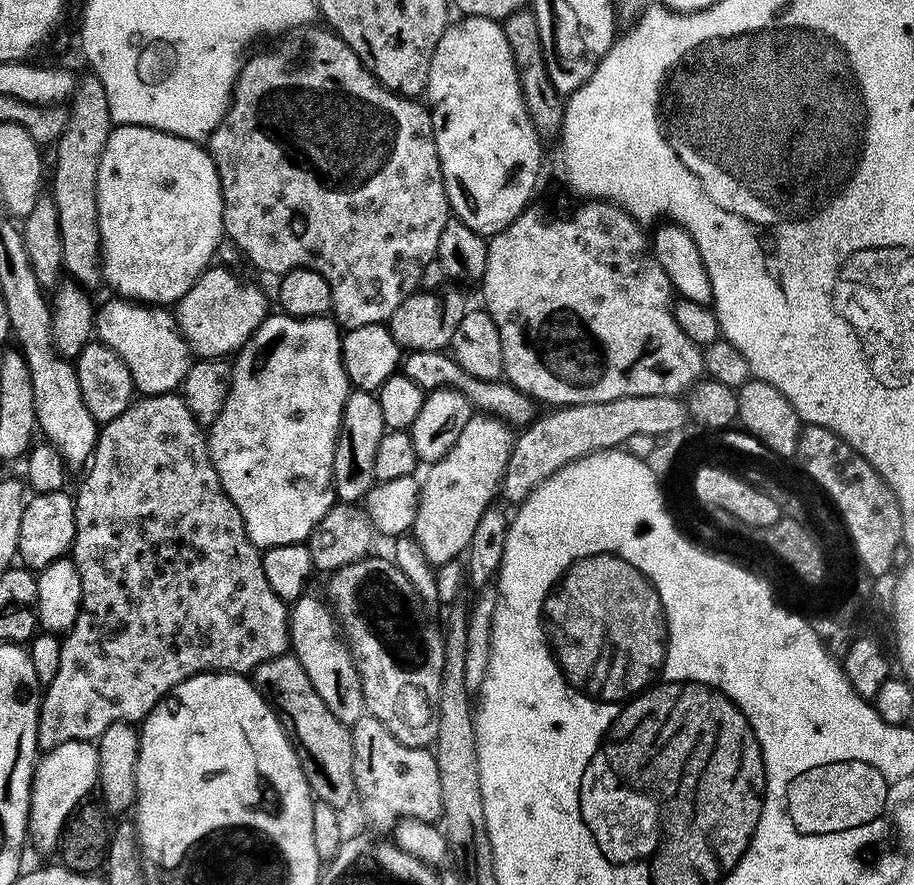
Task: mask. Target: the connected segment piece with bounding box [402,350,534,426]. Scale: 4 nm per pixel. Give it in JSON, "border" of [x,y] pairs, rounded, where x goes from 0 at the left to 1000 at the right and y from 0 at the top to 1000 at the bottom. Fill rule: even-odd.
{"border":[[[475,395],[447,397],[440,407],[440,423],[453,432],[457,432],[460,438],[465,441],[476,441],[479,438],[497,438],[516,455],[518,462],[535,470],[546,470],[548,475],[557,480],[577,481],[584,473],[582,460],[584,453],[581,447],[569,443],[561,434],[553,432],[550,428],[528,429],[505,418],[501,409],[489,397],[476,398]]]}

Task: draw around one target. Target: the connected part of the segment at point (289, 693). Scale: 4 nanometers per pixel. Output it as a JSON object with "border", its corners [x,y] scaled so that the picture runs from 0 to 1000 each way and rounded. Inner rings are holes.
{"border":[[[323,739],[288,746],[281,755],[276,756],[274,767],[306,812],[306,819],[311,821],[311,828],[335,875],[342,901],[349,907],[376,915],[381,907],[389,904],[384,821],[365,811],[365,806],[357,799],[357,793],[352,793],[348,780],[344,780],[335,756]]]}

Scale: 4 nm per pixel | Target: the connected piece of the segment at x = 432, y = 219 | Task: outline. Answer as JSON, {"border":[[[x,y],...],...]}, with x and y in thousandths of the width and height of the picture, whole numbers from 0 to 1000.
{"border":[[[328,29],[316,34],[286,59],[277,58],[263,77],[263,87],[254,104],[254,116],[245,137],[226,155],[225,166],[239,192],[239,206],[245,225],[245,264],[255,271],[272,294],[289,307],[310,310],[323,303],[348,305],[361,319],[363,346],[369,366],[384,373],[392,368],[420,366],[444,341],[444,337],[461,324],[464,302],[477,294],[479,269],[492,246],[490,220],[479,183],[479,165],[475,160],[472,125],[458,112],[437,108],[418,97],[396,75],[392,61],[379,52],[367,36],[358,31]]]}

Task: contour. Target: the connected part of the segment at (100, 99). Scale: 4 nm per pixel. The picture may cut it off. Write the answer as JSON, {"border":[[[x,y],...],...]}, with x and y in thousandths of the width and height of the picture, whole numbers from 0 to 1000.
{"border":[[[103,84],[86,87],[83,104],[74,122],[72,147],[59,164],[61,186],[55,190],[55,220],[63,233],[63,251],[68,260],[68,292],[70,307],[86,322],[111,320],[112,295],[109,292],[109,261],[107,260],[107,183],[112,183],[112,169],[116,169],[116,156],[120,156],[123,130],[120,115],[116,115],[116,102],[112,93]]]}

